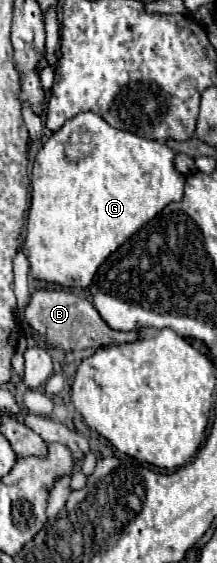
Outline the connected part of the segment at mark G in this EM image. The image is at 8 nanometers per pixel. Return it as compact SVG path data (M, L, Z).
M78 113L54 131L38 151L32 169L32 201L26 239L22 243L36 281L86 289L98 267L140 227L168 203L184 197L184 175L174 167L174 153L166 143L150 141L110 127L96 113Z

